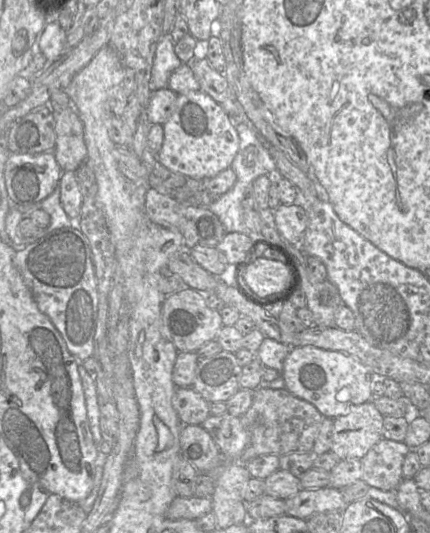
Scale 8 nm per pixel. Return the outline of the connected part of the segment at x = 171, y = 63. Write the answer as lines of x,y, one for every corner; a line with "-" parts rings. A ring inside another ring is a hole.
162,35
158,42
151,70
151,92
168,88
171,73
182,65
174,52
174,44
170,35

